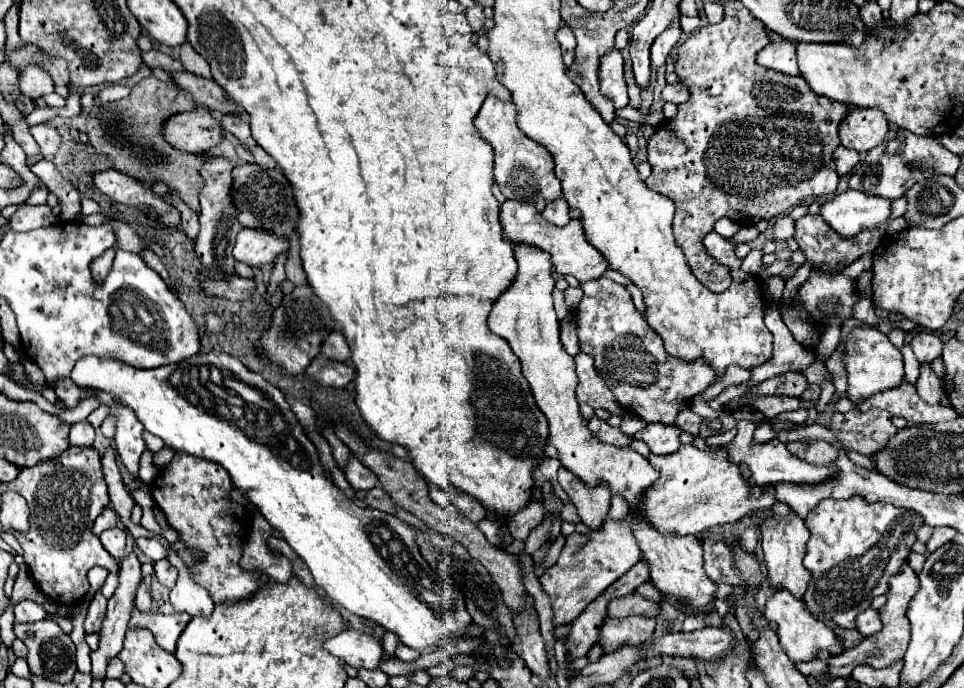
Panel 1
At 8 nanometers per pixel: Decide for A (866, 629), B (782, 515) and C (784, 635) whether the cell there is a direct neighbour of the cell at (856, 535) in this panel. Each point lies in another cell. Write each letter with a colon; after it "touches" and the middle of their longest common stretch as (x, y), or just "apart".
A: touches (858, 615)
B: touches (803, 559)
C: touches (807, 607)

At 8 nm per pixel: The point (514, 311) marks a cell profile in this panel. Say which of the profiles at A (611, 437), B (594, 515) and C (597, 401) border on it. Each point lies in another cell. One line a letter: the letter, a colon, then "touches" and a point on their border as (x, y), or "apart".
A: touches (601, 441)
B: touches (585, 483)
C: touches (578, 380)

